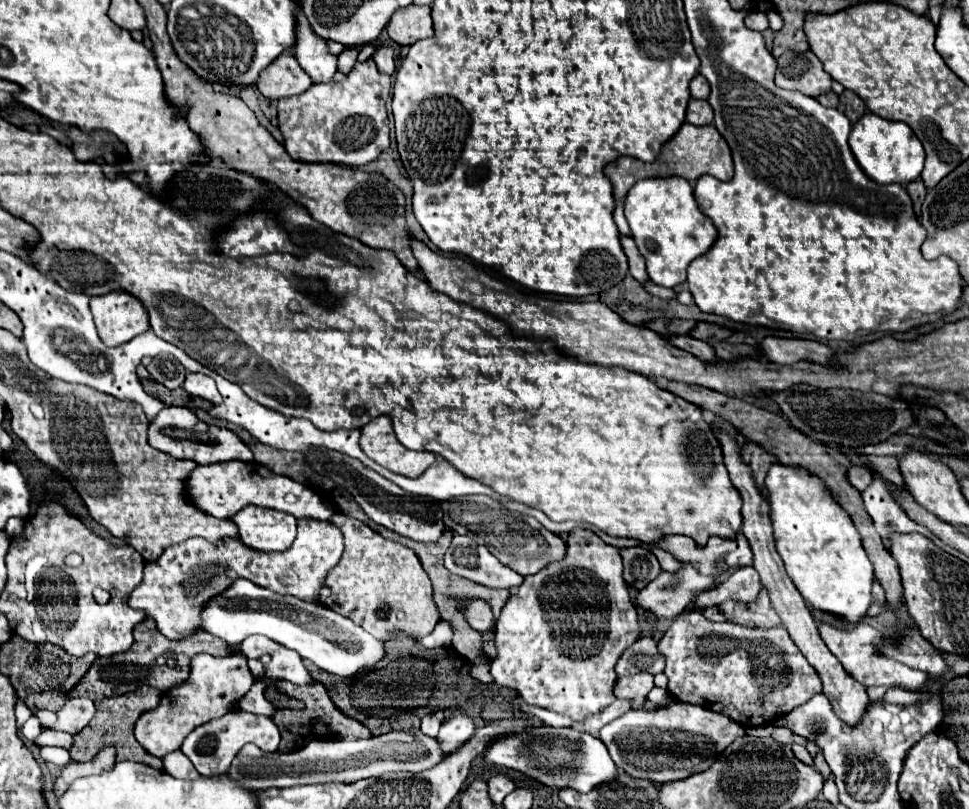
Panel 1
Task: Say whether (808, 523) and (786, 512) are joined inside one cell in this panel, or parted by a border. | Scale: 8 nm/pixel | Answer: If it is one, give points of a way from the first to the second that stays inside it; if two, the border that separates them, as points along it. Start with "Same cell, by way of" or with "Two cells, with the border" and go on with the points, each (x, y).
Same cell, by way of (797, 518)

